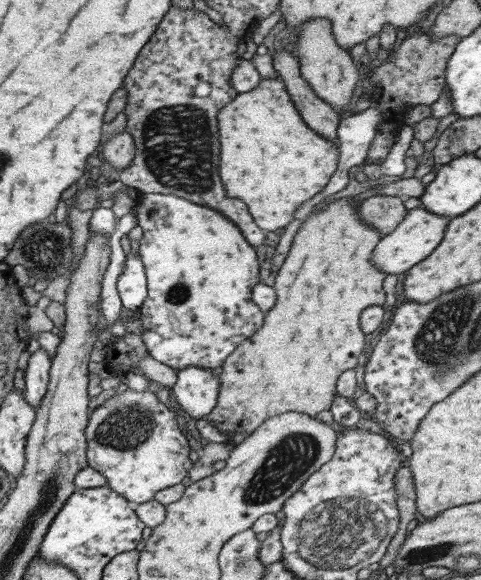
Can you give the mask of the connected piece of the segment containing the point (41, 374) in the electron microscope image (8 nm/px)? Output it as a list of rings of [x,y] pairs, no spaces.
[[[43,348],[37,349],[29,357],[29,365],[24,372],[25,392],[24,398],[34,409],[40,406],[41,400],[49,387],[49,371],[52,361],[49,361],[49,355]]]

